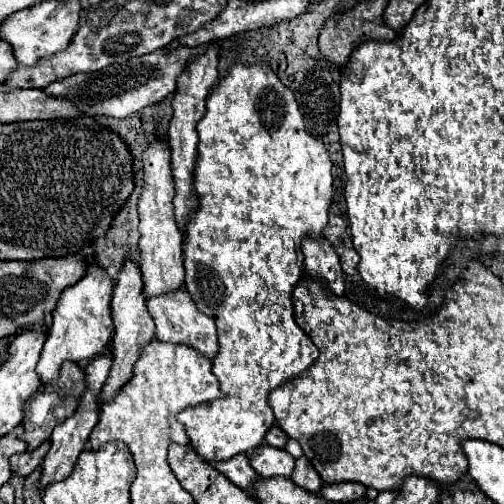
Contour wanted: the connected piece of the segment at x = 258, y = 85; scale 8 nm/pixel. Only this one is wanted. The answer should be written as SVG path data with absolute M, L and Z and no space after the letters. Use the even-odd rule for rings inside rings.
M259 62L255 66L233 66L227 74L225 80L221 80L211 94L207 96L207 112L205 118L201 118L201 122L197 124L197 132L199 132L199 158L195 164L195 192L199 196L199 210L191 216L191 222L187 226L187 238L183 244L183 258L185 258L185 286L187 292L191 294L195 306L199 312L211 316L217 324L217 334L219 334L219 354L213 360L213 374L219 380L219 388L225 394L219 400L207 402L207 404L199 404L193 406L189 410L183 410L177 414L177 420L185 426L187 436L191 438L191 446L193 450L207 462L223 462L229 460L237 454L247 454L253 452L255 448L259 448L265 442L267 432L273 428L275 424L275 416L267 404L267 396L269 390L279 388L281 384L299 378L301 374L305 374L313 362L319 356L317 346L311 342L311 338L295 324L293 320L293 306L291 306L291 296L293 296L293 284L297 284L303 278L303 252L301 252L301 240L303 238L323 238L323 230L327 228L329 222L329 206L333 202L333 164L331 158L327 154L327 150L323 148L323 144L319 140L315 140L313 136L307 134L305 130L305 122L303 116L299 112L299 106L295 104L295 98L291 94L289 88L283 86L283 82L273 74L273 70L269 68L269 64Z

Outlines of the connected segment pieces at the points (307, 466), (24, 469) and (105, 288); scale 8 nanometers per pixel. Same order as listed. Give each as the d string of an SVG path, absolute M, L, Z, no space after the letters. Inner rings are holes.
M305 456L297 460L297 468L295 468L291 480L295 484L299 484L301 488L305 488L307 492L313 492L313 494L319 494L321 486L323 486L323 480L321 480L319 472L311 466L311 462Z
M43 442L37 450L33 450L33 452L23 452L23 454L13 454L11 456L11 470L13 470L13 474L17 474L17 476L29 476L39 464L41 464L41 460L43 460L43 456L47 454L47 450L51 448L51 444L49 442Z
M89 264L87 276L61 294L61 300L57 302L57 308L53 312L53 324L47 332L47 340L37 364L37 376L41 378L43 386L49 386L51 382L59 380L63 362L93 360L105 350L113 336L113 320L109 312L111 296L111 278L97 264Z

